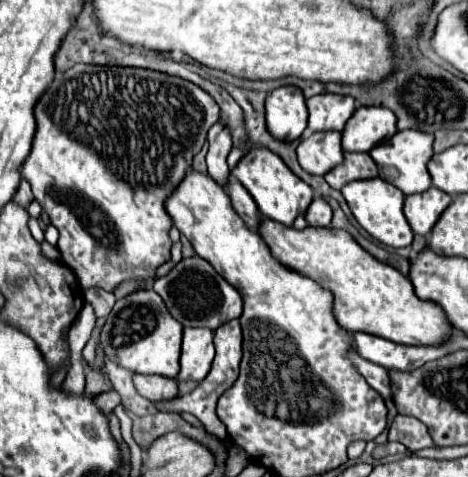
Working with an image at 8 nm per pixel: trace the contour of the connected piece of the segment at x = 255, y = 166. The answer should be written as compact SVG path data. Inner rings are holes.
M256 146L256 148L250 148L248 154L238 162L238 166L232 170L232 174L242 182L242 186L250 192L250 196L254 198L258 210L262 216L270 218L270 220L276 220L284 226L292 226L296 216L302 214L308 204L312 202L314 198L314 192L312 188L302 182L284 162L278 154L274 154L270 148L266 146Z

